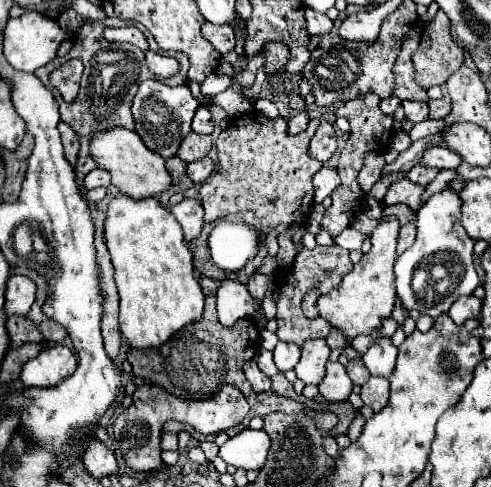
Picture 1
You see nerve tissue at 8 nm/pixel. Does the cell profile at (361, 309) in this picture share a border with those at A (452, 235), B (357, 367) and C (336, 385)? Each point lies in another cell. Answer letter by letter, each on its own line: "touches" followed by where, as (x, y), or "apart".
A: touches (394, 276)
B: apart
C: apart

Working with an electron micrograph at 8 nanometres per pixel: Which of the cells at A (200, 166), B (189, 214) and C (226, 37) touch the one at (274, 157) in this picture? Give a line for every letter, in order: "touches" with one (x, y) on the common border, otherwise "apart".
A: touches (210, 174)
B: touches (203, 209)
C: apart

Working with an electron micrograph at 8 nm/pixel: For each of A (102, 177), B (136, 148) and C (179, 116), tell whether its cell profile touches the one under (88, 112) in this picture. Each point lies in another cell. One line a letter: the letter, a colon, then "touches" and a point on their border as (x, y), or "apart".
A: touches (86, 174)
B: touches (104, 130)
C: touches (138, 88)

